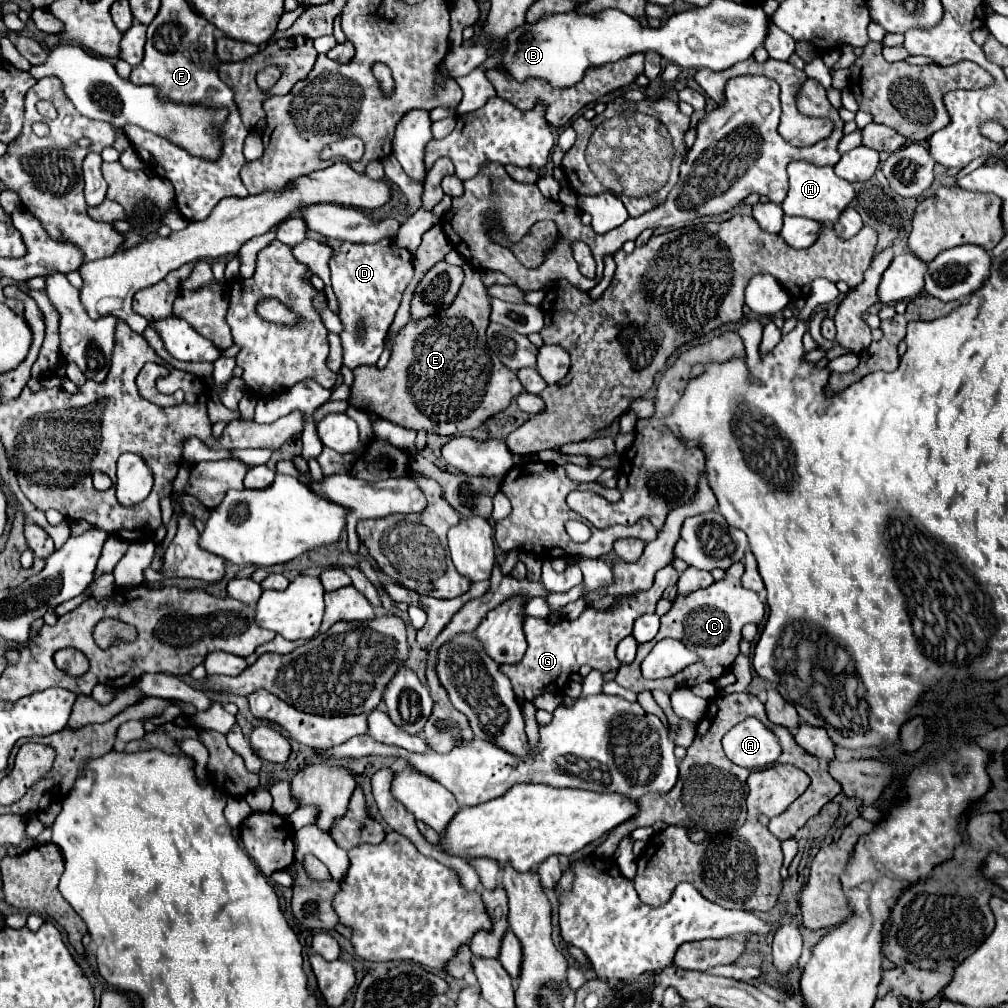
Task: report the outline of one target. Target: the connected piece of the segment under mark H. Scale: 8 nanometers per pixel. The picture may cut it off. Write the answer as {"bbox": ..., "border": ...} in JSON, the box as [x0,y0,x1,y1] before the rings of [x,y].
{"bbox":[781,160,855,222],"border":[[[795,160],[787,166],[787,172],[789,172],[789,192],[781,208],[789,216],[803,216],[817,222],[835,222],[855,196],[853,186],[847,180],[839,178],[829,166],[819,168],[811,162]]]}

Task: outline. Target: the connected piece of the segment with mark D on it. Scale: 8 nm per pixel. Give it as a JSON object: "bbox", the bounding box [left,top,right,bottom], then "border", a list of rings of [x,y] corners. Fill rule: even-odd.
{"bbox":[307,230,413,370],"border":[[[307,230],[307,238],[323,242],[333,250],[329,258],[329,268],[331,268],[331,286],[339,302],[339,320],[345,330],[341,334],[343,366],[353,370],[359,364],[377,364],[383,352],[383,338],[395,318],[403,290],[413,278],[411,252],[399,248],[395,238],[383,238],[375,244],[357,244],[357,242],[325,238],[323,234],[309,232],[309,230]],[[357,326],[361,326],[363,330],[361,340],[353,336]]]}

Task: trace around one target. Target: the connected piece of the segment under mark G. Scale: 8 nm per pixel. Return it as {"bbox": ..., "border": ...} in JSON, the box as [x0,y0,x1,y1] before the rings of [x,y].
{"bbox":[501,562,679,702],"border":[[[669,562],[665,568],[661,568],[657,572],[655,584],[651,586],[651,590],[647,590],[643,594],[633,594],[631,598],[623,598],[623,602],[619,602],[619,610],[615,610],[615,614],[587,610],[577,620],[561,618],[555,626],[547,624],[547,620],[541,620],[541,618],[525,618],[525,624],[523,624],[523,630],[527,636],[525,658],[515,666],[501,668],[511,678],[517,698],[521,702],[523,702],[523,698],[533,700],[539,694],[543,694],[545,690],[559,694],[561,690],[565,690],[565,686],[569,682],[569,674],[577,672],[583,664],[589,664],[593,670],[599,670],[599,672],[617,670],[619,668],[617,658],[615,658],[617,644],[631,634],[633,622],[639,616],[655,612],[655,604],[663,596],[663,590],[667,586],[673,586],[677,582],[677,578],[679,578],[679,572]]]}

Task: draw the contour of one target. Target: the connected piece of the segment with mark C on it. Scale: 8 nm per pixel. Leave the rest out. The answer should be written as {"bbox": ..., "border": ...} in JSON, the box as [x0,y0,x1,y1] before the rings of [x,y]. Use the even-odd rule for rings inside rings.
{"bbox":[615,562,765,694],"border":[[[737,562],[725,572],[723,580],[713,582],[709,588],[697,590],[695,594],[689,594],[687,598],[675,598],[673,608],[661,616],[661,628],[657,636],[637,648],[637,658],[631,664],[621,664],[615,682],[621,684],[623,688],[641,694],[645,690],[665,690],[673,692],[677,688],[691,688],[701,682],[713,682],[725,670],[733,664],[733,660],[739,656],[739,642],[741,642],[741,628],[745,624],[761,624],[765,616],[765,604],[759,600],[759,596],[751,590],[745,590],[741,586],[741,576],[743,576],[743,564]],[[663,638],[675,638],[683,642],[689,650],[693,650],[699,656],[699,662],[695,662],[681,670],[675,676],[669,676],[665,680],[647,680],[641,674],[641,662],[643,658],[653,650],[653,646],[663,640]]]}

